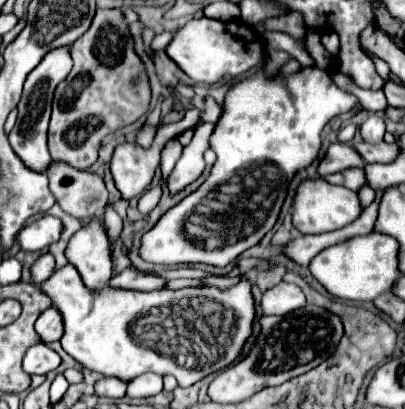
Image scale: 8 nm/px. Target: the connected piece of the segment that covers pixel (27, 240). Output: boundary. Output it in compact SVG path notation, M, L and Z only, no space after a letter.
M43 216L17 232L17 244L23 252L37 252L59 240L63 224L55 216Z

